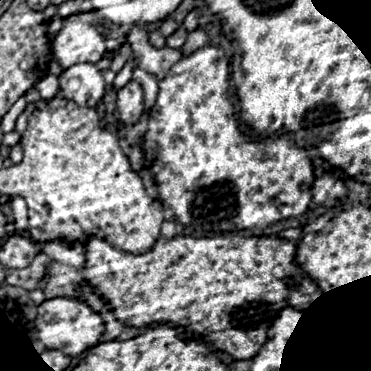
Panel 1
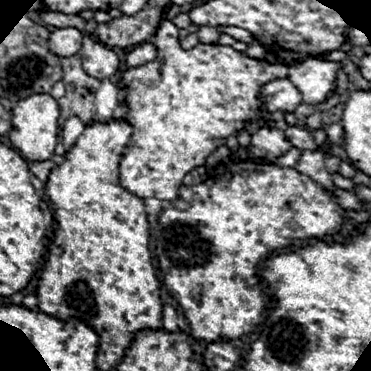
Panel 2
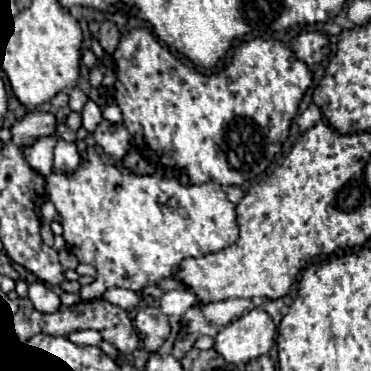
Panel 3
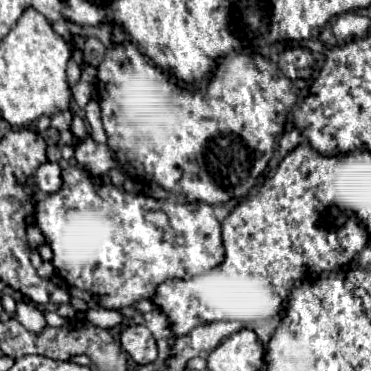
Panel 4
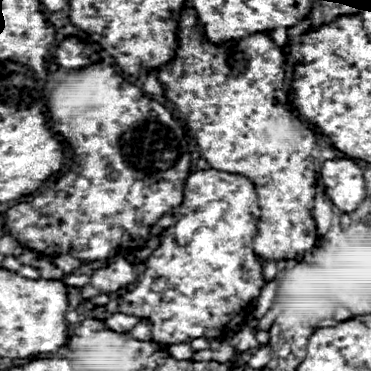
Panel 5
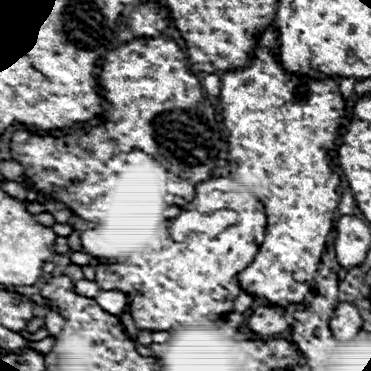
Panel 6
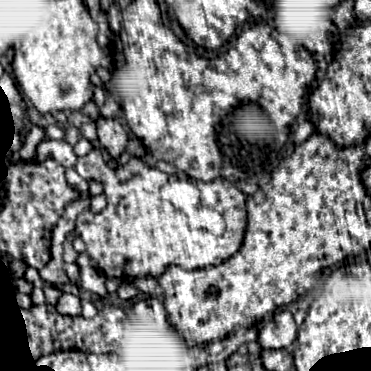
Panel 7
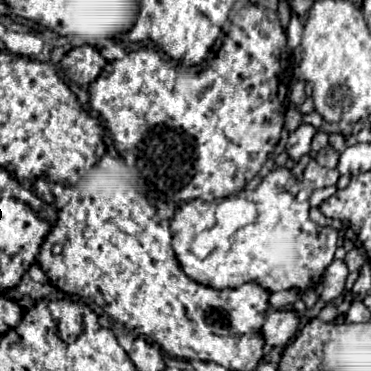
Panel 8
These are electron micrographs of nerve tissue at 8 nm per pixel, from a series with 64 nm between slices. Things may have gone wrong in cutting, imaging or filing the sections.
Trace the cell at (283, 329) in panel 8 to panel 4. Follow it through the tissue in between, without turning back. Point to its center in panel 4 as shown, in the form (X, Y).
(138, 341)

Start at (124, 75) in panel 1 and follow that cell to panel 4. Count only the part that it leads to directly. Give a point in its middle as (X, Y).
(78, 129)

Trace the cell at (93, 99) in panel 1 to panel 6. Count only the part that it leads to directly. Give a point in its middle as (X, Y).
(87, 288)

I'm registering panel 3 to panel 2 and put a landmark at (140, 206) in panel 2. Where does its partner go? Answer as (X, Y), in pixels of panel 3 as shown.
(243, 206)

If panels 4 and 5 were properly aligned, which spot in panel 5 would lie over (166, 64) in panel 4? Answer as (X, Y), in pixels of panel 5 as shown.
(45, 181)

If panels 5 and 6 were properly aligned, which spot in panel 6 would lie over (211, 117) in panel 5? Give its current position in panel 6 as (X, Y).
(254, 132)

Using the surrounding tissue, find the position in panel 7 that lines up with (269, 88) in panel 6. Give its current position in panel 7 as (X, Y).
(341, 174)

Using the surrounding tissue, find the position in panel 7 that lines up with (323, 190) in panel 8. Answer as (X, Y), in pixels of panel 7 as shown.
(89, 179)

